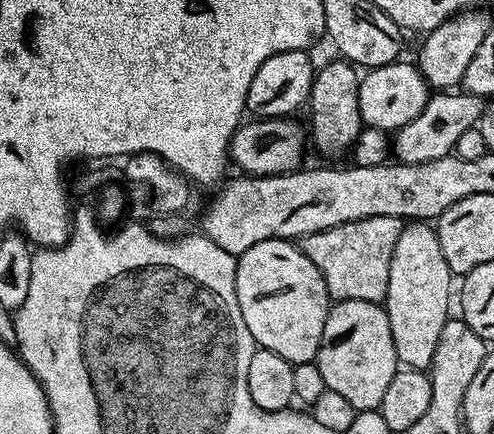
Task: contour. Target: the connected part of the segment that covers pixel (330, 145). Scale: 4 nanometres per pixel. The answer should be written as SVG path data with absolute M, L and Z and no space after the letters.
M335 57L312 77L312 91L308 95L306 111L312 114L310 141L324 155L340 155L351 149L364 130L362 113L358 109L358 89L361 72L343 57Z

